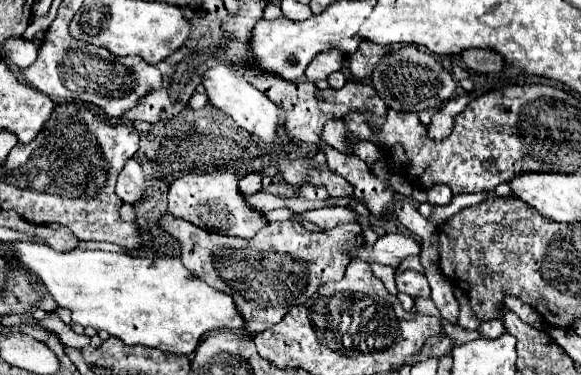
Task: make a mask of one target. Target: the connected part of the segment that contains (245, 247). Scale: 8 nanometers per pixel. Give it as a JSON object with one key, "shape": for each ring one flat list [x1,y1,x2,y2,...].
{"shape":[[171,214,161,218,161,226,181,242,181,262,187,270,209,286,231,294,249,336,275,326,289,308,305,304,321,284,341,280,349,262,355,260,351,250,361,248,365,242,359,222,339,224,325,232,311,232,293,220,269,222,249,240,207,232]]}

